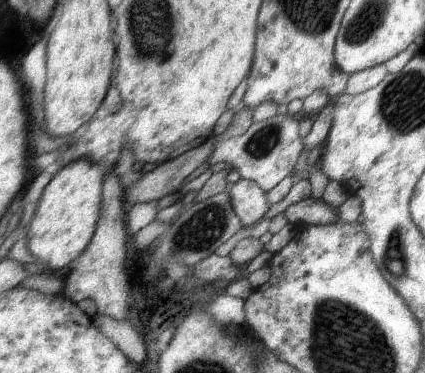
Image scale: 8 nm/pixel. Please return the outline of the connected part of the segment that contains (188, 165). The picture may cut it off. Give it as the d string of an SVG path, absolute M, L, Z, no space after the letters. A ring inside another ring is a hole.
M209 137L199 147L189 149L182 156L159 164L153 171L147 172L127 188L127 201L132 206L147 201L158 201L166 195L177 192L181 183L191 175L197 167L209 163L215 148L215 137Z

